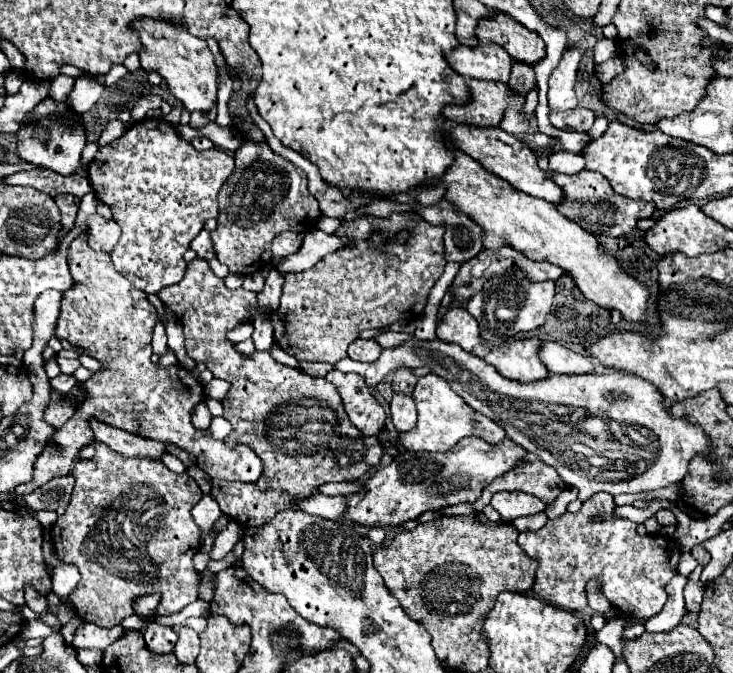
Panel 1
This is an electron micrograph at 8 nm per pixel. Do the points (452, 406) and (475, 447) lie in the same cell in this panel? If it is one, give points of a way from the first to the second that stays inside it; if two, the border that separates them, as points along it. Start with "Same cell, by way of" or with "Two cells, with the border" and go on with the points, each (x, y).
Two cells, with the border (415, 452), (446, 453), (453, 450), (454, 446), (462, 438), (470, 436), (482, 437), (484, 440), (490, 441), (490, 444), (499, 444), (507, 437)

